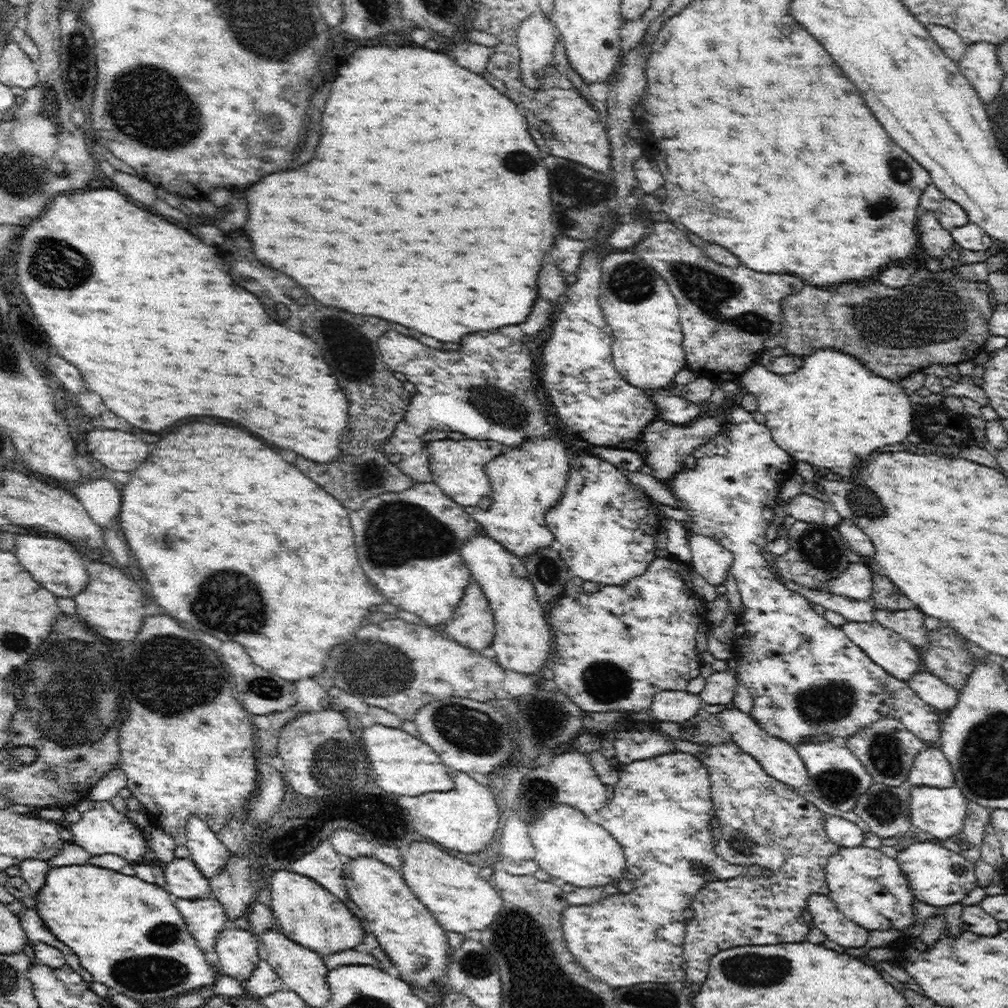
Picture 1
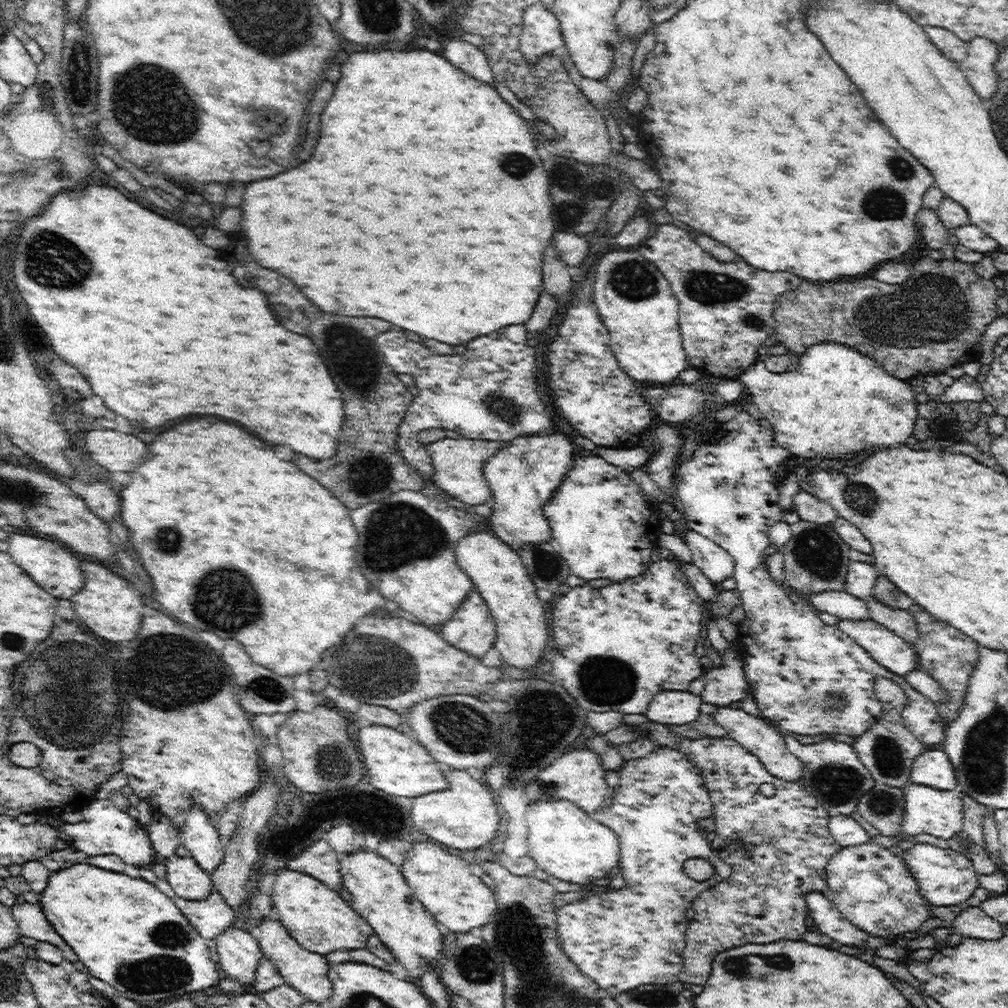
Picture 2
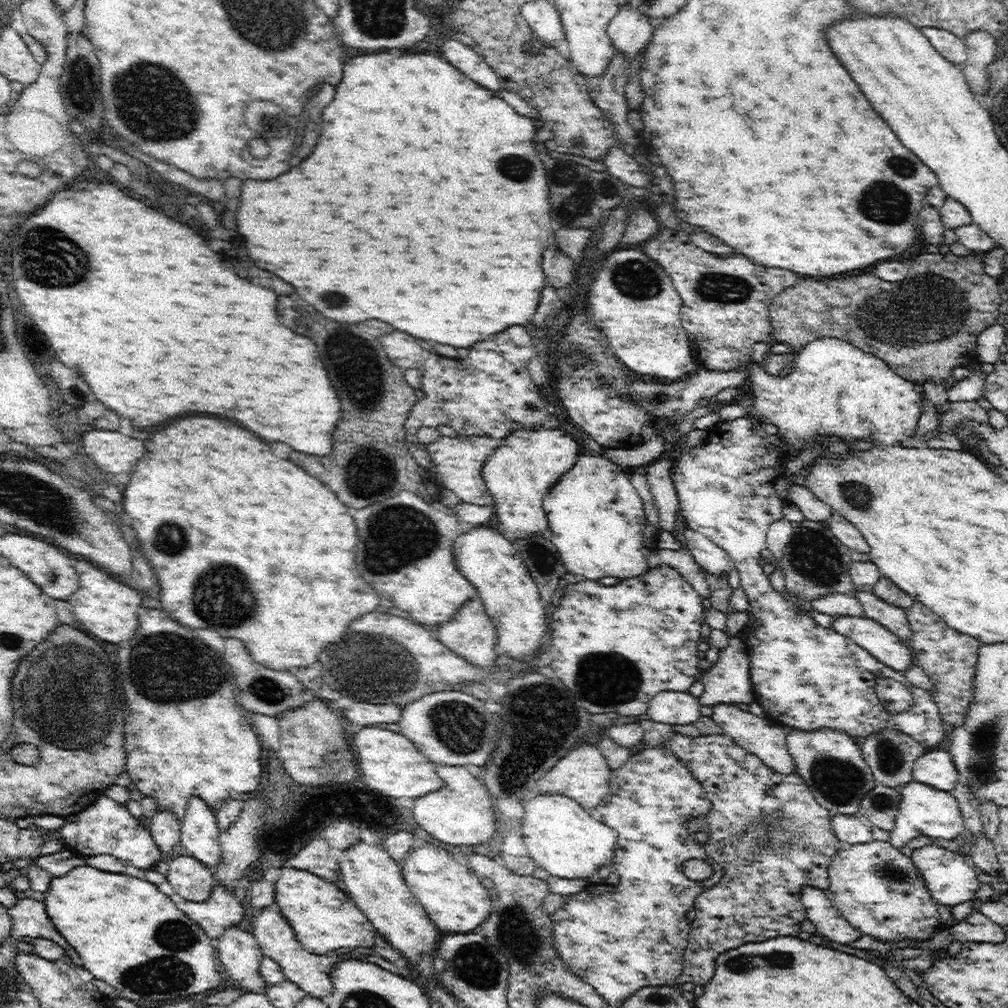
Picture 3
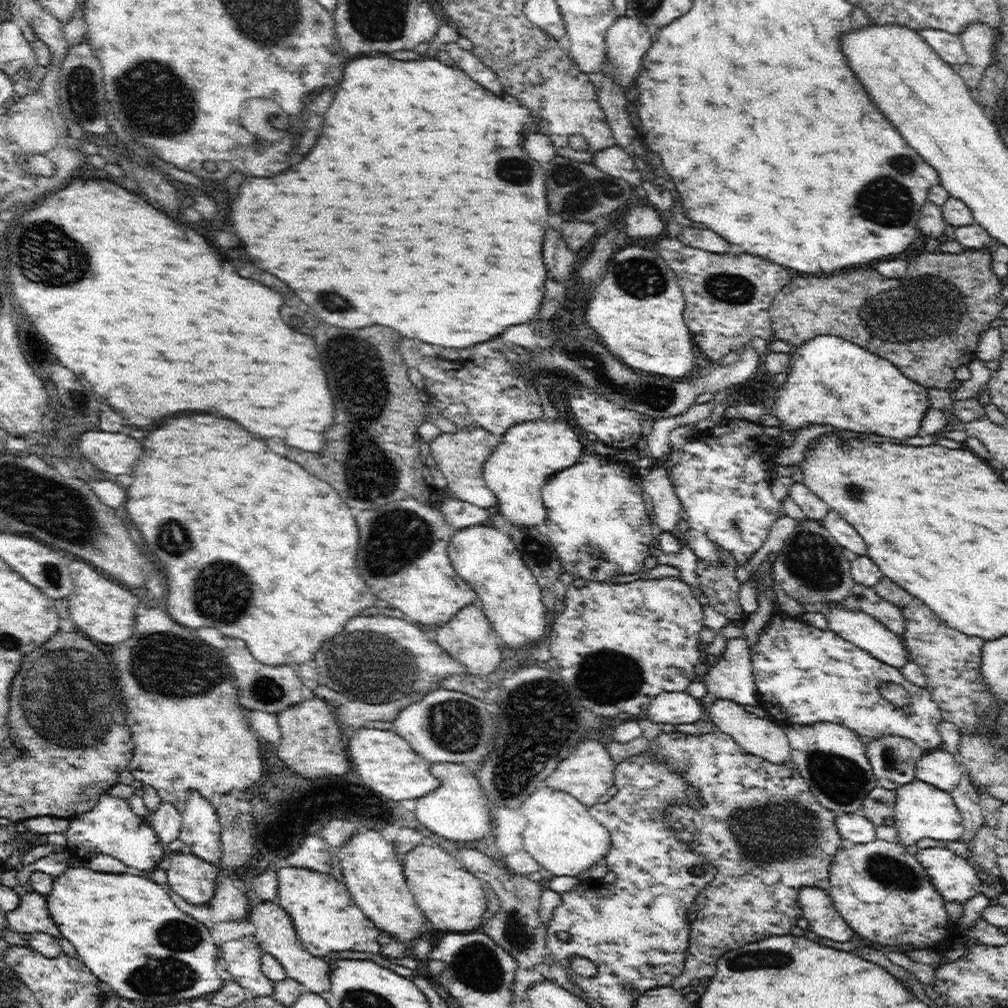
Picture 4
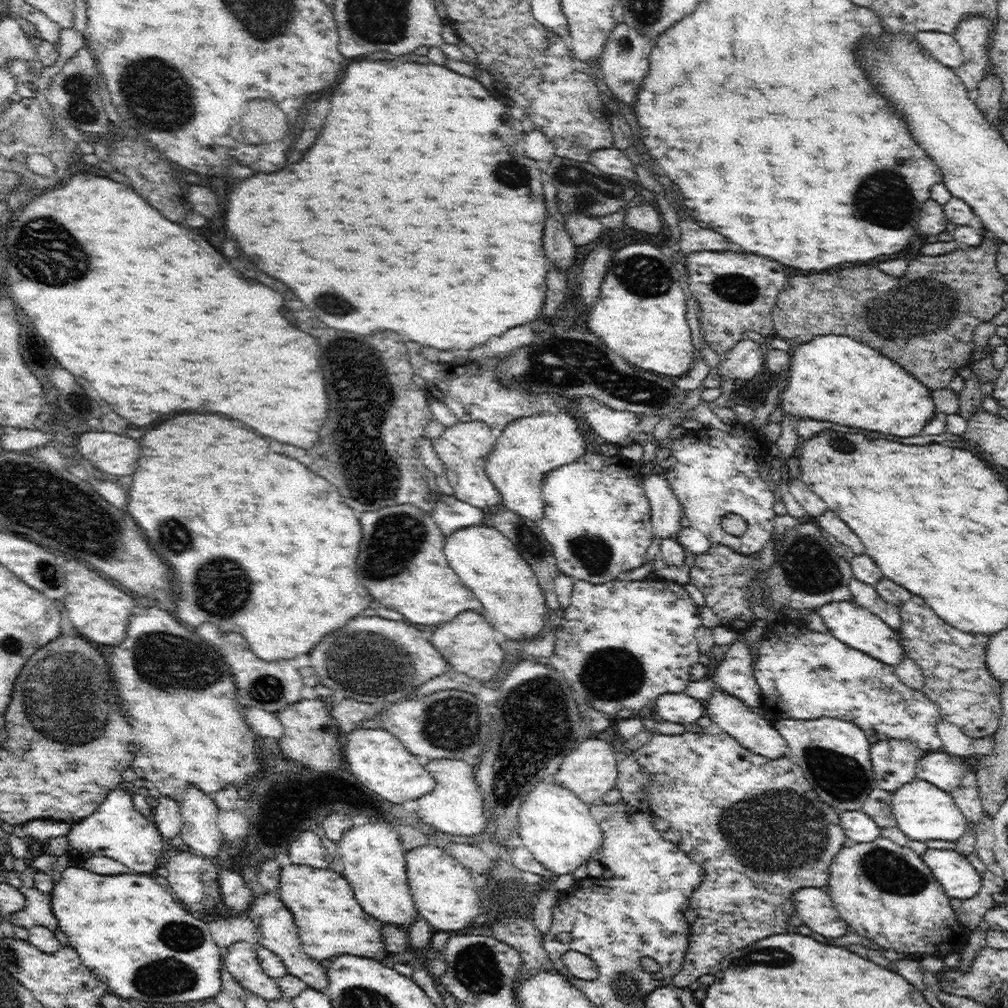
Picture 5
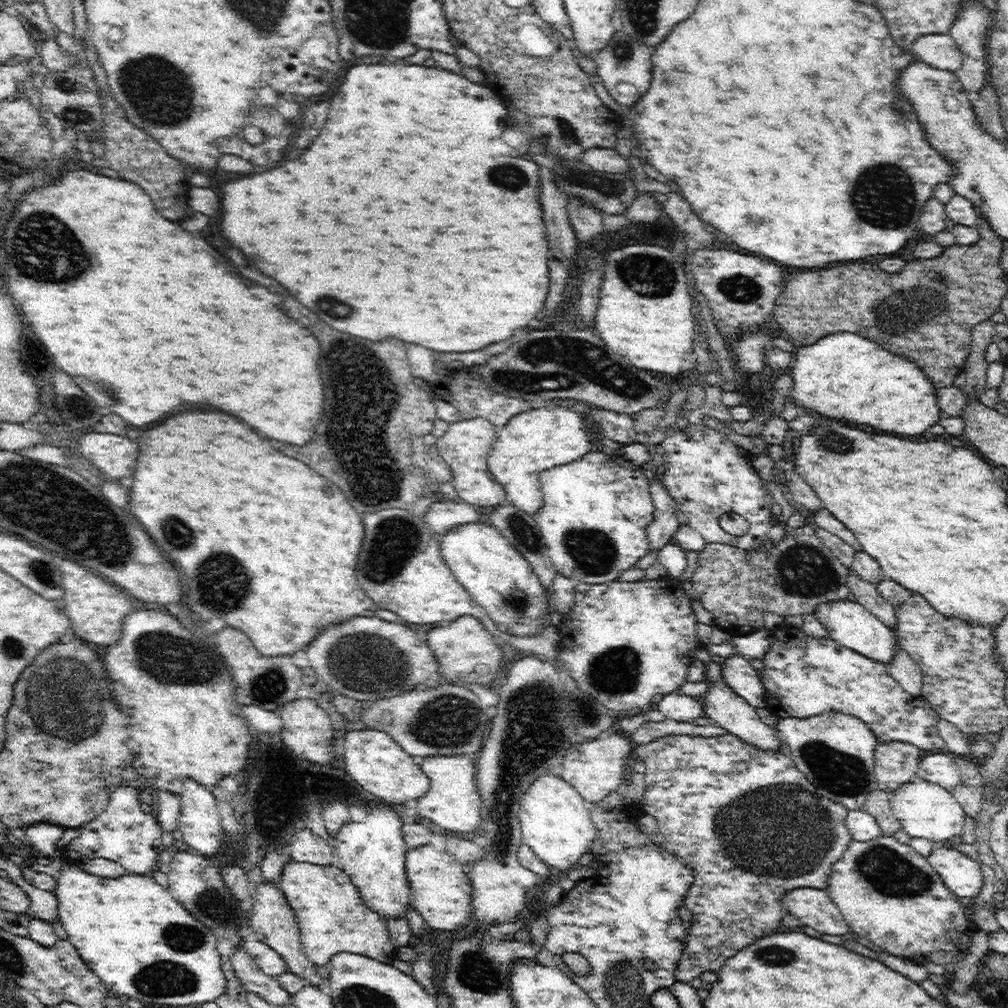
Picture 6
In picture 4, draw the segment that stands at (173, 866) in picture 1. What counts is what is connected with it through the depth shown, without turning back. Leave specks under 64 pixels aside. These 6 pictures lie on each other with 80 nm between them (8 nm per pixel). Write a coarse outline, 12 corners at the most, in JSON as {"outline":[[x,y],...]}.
{"outline":[[170,854],[167,883],[190,904],[216,890],[217,864]]}

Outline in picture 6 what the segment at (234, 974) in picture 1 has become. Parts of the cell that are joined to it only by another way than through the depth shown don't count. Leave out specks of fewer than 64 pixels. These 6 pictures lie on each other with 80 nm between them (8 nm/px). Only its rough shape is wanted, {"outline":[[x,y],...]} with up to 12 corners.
{"outline":[[243,946],[230,964],[248,991],[272,1006],[291,1004],[277,977],[267,975]]}

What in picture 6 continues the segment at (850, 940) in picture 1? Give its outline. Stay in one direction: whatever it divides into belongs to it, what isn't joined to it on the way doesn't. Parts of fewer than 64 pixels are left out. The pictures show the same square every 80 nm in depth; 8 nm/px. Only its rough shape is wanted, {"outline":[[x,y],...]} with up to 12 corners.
{"outline":[[795,888],[783,896],[789,914],[824,934],[848,924],[827,889]]}

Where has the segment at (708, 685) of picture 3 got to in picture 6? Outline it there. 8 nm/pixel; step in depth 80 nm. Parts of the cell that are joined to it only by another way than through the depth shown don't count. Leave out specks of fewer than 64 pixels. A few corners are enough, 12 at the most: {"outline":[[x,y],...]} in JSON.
{"outline":[[739,652],[720,678],[750,706],[768,707],[759,671]]}

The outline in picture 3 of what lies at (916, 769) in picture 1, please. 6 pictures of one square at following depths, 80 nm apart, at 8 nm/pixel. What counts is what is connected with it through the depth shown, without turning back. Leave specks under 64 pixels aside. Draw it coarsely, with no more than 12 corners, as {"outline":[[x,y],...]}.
{"outline":[[927,750],[912,778],[951,792],[959,782],[948,751]]}

